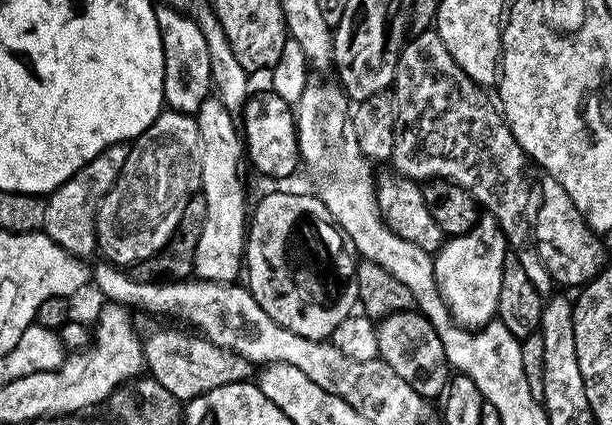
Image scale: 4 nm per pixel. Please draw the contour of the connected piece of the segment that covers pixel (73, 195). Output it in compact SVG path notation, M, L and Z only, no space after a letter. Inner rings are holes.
M117 143L108 149L104 149L92 161L78 170L64 185L60 185L55 191L50 192L46 199L44 209L44 225L42 231L60 249L72 253L77 259L89 260L90 254L98 251L98 234L96 233L96 217L98 216L98 206L102 204L102 198L114 187L114 182L120 177L124 169L124 161L128 161L130 143Z

